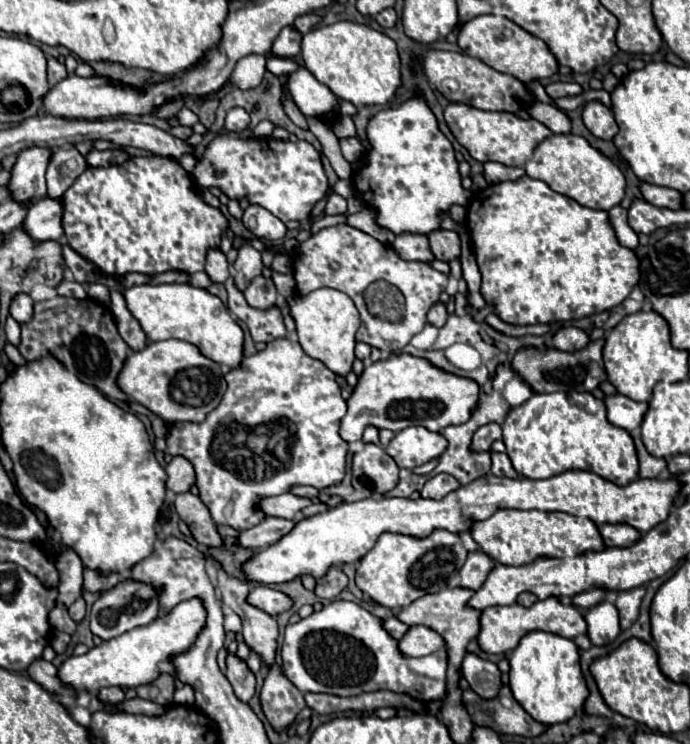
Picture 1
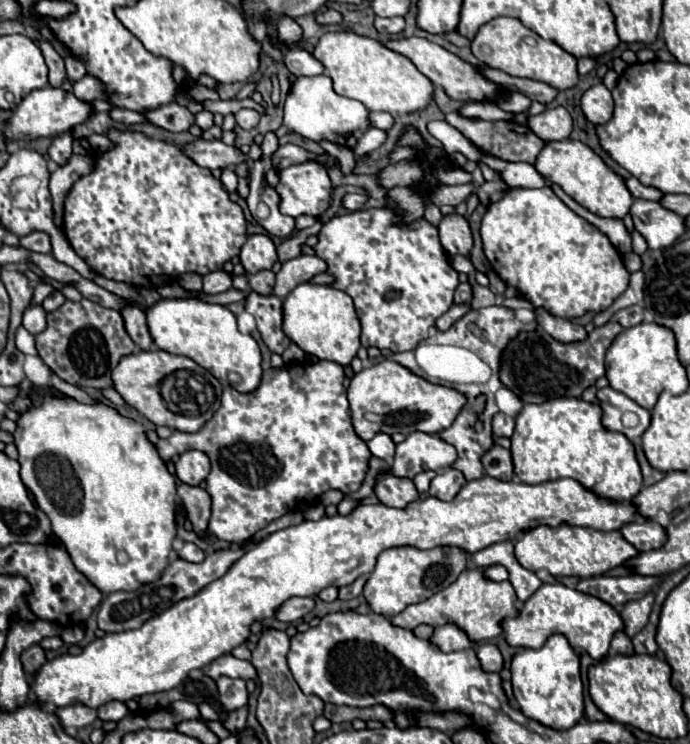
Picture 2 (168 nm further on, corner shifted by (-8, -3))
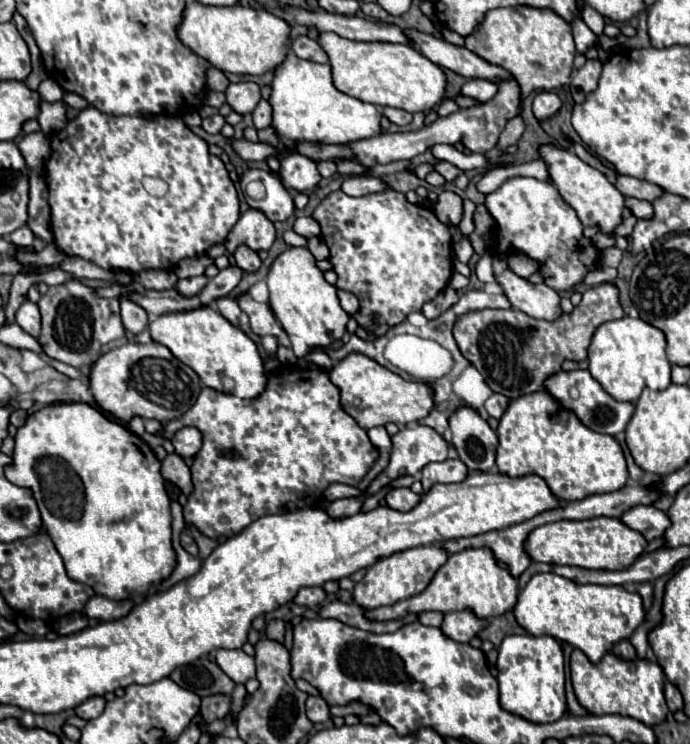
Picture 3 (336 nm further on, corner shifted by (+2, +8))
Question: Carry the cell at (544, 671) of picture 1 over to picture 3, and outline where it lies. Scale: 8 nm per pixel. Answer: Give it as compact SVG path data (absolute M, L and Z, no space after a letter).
M514 634L502 640L498 650L498 682L504 710L538 724L556 722L568 712L564 676L564 654L552 636Z

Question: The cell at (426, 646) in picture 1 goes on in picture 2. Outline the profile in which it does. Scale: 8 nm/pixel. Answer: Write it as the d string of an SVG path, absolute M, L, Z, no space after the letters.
M458 625L436 627L436 631L434 631L434 635L432 635L430 641L434 645L438 645L442 651L462 651L462 649L472 647L466 631L460 629Z

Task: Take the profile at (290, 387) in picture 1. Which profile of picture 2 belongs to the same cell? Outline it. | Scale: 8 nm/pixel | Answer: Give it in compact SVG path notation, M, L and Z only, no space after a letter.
M318 361L318 363L306 363L306 365L296 365L296 367L282 367L282 369L268 369L264 371L262 375L262 383L258 387L258 391L254 391L254 395L242 395L238 393L234 387L224 387L222 391L222 403L220 403L220 409L212 415L210 421L206 421L206 425L196 431L196 433L180 433L180 431L174 431L168 439L160 439L156 443L156 449L160 453L162 459L172 459L174 455L180 455L184 451L190 451L190 449L200 449L204 451L210 461L212 461L212 471L206 479L206 491L210 493L212 497L212 515L210 515L210 521L208 521L208 527L206 527L206 533L210 537L218 537L222 541L228 541L232 545L238 545L242 541L246 541L250 535L254 535L256 531L264 529L270 521L294 511L302 501L314 501L316 497L320 497L322 493L330 491L330 489L338 489L342 491L344 495L350 495L354 491L360 489L362 481L364 481L364 475L368 471L368 461L372 457L366 441L362 441L354 427L352 427L352 419L350 419L350 407L348 407L348 399L346 399L346 387L344 387L344 371L342 371L342 365L334 363L334 361Z

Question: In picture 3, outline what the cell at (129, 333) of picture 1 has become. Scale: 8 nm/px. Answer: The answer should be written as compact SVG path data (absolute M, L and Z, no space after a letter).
M122 300L122 324L128 332L140 334L148 326L148 316L138 304L134 304L130 300Z

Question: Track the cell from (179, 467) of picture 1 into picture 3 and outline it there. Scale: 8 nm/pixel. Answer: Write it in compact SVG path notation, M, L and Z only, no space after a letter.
M182 428L172 438L174 452L182 458L194 458L202 446L202 436L196 428Z

